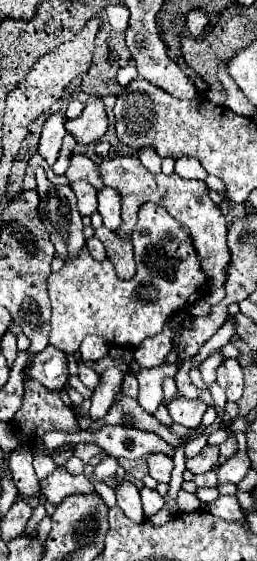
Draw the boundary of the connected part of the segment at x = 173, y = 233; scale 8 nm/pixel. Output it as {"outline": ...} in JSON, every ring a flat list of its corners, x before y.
{"outline":[[147,202,139,210,139,222,133,230,133,250,135,250,135,262,137,262,137,274,133,280,119,280,113,264,103,260,93,260,87,252,87,246,79,250,79,256,71,256,71,260,65,260,63,268,57,274,51,274,47,278,49,286,49,298,53,306,51,316,51,334,49,342,63,350,63,352,77,352,79,344,85,336,95,334,103,336,109,344,125,346,125,348,137,348,145,338,157,336,163,332,167,322,171,320,173,312,181,312,181,308,189,306,189,300,199,300,201,290,207,288,205,272,201,270,201,264,197,260,195,248,189,240,189,236,183,232,183,228,167,214,165,208]]}

